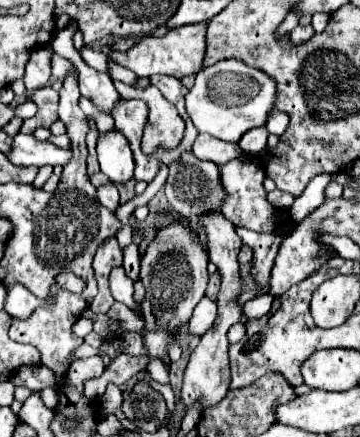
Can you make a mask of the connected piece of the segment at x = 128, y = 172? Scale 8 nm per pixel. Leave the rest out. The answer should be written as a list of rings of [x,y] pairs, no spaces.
[[[112,129],[98,137],[96,143],[98,151],[98,163],[100,171],[116,185],[126,183],[132,179],[134,173],[134,161],[132,161],[132,149],[128,139],[118,131]]]

